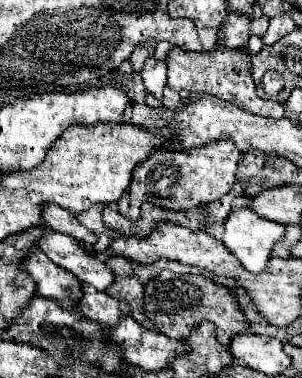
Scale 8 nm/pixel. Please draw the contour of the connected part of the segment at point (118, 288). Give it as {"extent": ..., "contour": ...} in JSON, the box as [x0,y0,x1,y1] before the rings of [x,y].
{"extent":[107,274,147,326],"contour":[[[117,274],[113,286],[107,290],[107,294],[113,296],[113,298],[119,298],[119,300],[123,300],[123,302],[127,302],[127,304],[131,306],[131,310],[135,312],[133,318],[135,318],[139,324],[147,326],[147,324],[145,324],[147,318],[145,318],[145,312],[143,312],[143,284],[137,280],[135,274],[131,274],[131,276],[127,276],[127,274]]]}

